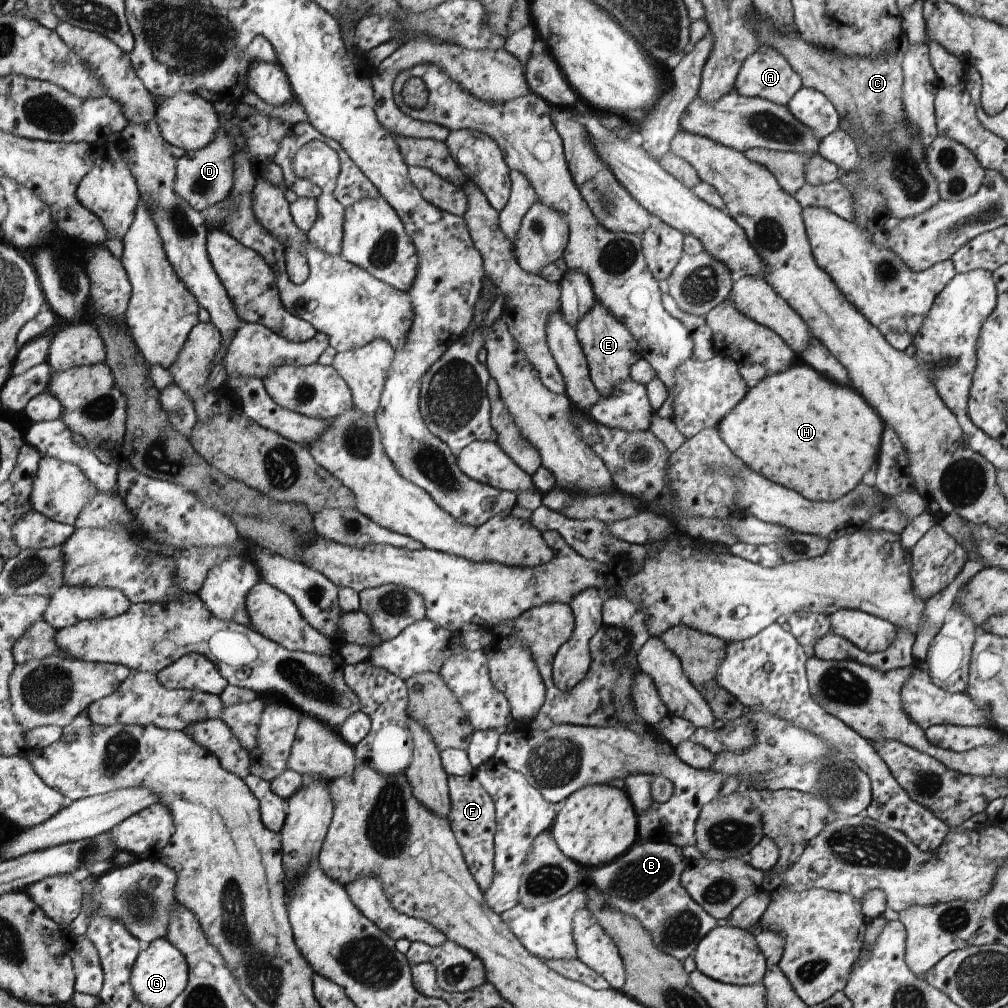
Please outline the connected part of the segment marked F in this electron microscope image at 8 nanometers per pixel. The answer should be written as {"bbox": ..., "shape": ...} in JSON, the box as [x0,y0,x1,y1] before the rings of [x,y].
{"bbox":[449,773,497,893],"shape":[[[475,773],[467,775],[450,776],[451,814],[449,820],[451,828],[455,833],[456,840],[459,841],[463,855],[467,864],[474,874],[479,887],[484,893],[491,887],[495,873],[494,859],[495,848],[493,836],[497,827],[495,806],[493,798],[484,790],[478,782]]]}

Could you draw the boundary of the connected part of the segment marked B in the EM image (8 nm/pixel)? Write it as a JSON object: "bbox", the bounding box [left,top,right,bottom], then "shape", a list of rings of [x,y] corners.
{"bbox":[589,841,721,961],"shape":[[[640,841],[611,863],[589,868],[590,880],[607,898],[607,904],[634,917],[651,934],[660,950],[679,961],[688,958],[703,938],[721,924],[681,883],[684,868],[693,862],[684,854],[684,849],[667,841]]]}

